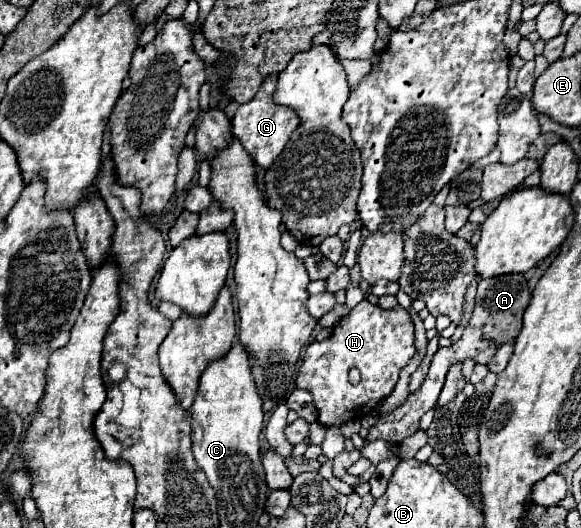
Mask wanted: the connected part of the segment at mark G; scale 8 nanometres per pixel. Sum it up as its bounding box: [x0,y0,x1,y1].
[231,76,299,168]

